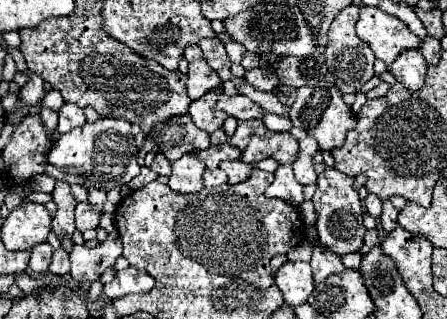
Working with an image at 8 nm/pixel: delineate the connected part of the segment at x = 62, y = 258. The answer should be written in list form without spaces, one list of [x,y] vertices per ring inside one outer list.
[[[59,248],[57,252],[53,252],[53,260],[51,260],[49,272],[53,276],[65,276],[65,274],[69,274],[69,254],[63,248]]]

